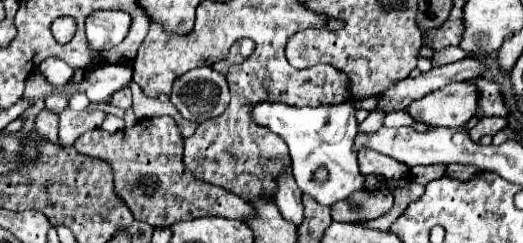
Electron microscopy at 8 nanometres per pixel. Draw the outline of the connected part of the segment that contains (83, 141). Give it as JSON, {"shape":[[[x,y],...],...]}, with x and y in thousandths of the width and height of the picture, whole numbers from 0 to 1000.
{"shape":[[[325,473],[272,490],[252,531],[233,531],[218,556],[203,556],[199,531],[180,531],[153,556],[141,580],[149,630],[203,654],[218,704],[218,786],[256,877],[260,909],[275,909],[291,934],[325,934],[340,909],[375,893],[436,893],[436,901],[486,901],[486,852],[447,794],[379,745],[348,671],[348,556],[337,498]]]}

